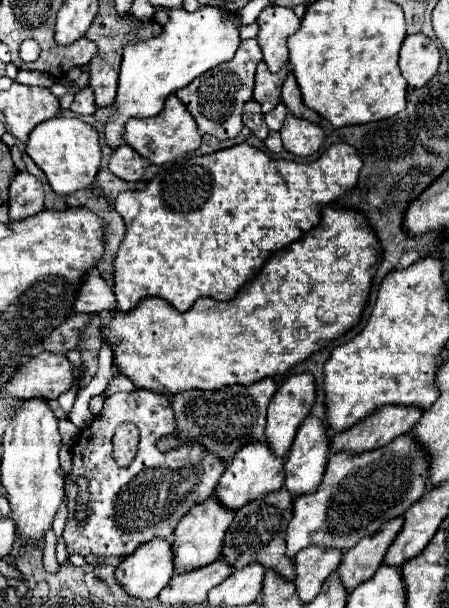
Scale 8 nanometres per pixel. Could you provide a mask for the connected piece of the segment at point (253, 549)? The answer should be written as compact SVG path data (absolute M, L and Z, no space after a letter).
M281 488L273 494L265 494L263 498L257 498L243 508L237 510L235 520L231 528L225 534L223 542L223 554L227 562L233 568L243 568L251 562L259 562L265 568L273 568L283 576L285 580L295 578L295 564L293 558L287 556L287 544L285 544L285 532L287 532L287 522L291 518L291 508L293 508L293 496Z

